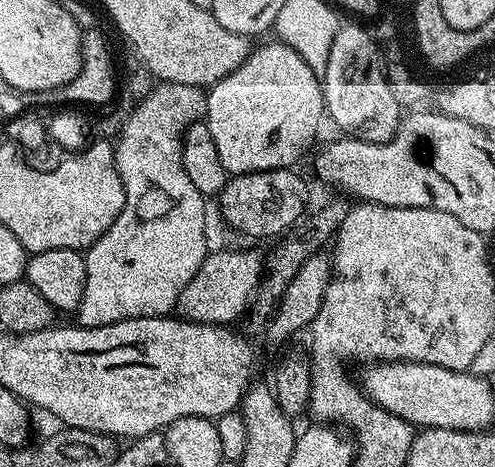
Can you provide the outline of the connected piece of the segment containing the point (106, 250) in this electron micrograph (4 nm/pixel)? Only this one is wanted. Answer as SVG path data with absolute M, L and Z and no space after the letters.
M161 82L129 111L129 118L115 142L117 171L123 180L125 203L111 228L99 236L94 246L84 251L87 264L87 288L83 288L81 306L75 318L82 326L106 326L132 318L159 318L176 311L179 292L187 288L191 276L203 264L205 247L206 195L191 184L183 168L181 140L185 128L198 121L205 112L206 91L200 86Z

